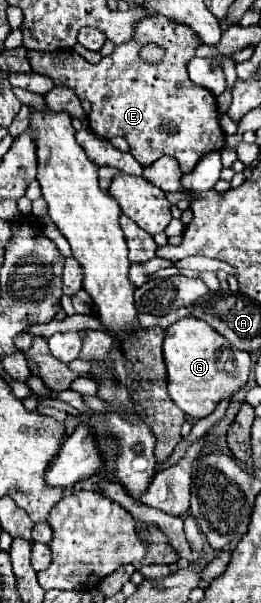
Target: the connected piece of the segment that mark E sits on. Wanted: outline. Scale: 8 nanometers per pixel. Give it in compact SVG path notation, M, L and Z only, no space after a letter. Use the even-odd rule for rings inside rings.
M148 16L144 18L134 32L134 38L128 40L128 44L120 44L114 48L110 56L104 56L98 64L90 64L82 60L74 50L60 50L60 52L34 52L28 50L28 60L32 64L32 70L36 74L48 76L58 86L68 86L76 92L80 100L88 100L92 104L92 110L88 114L88 126L92 132L96 132L102 138L114 138L122 136L126 138L130 146L130 154L142 164L148 166L154 160L166 156L172 156L178 160L182 174L192 172L200 158L212 150L222 150L224 146L224 132L218 124L218 108L216 108L216 96L208 92L206 88L196 86L188 74L186 64L194 58L196 48L202 42L192 32L192 28L182 24L172 24L172 20L164 16ZM146 42L156 42L164 48L164 60L158 66L150 66L140 60L138 52Z

